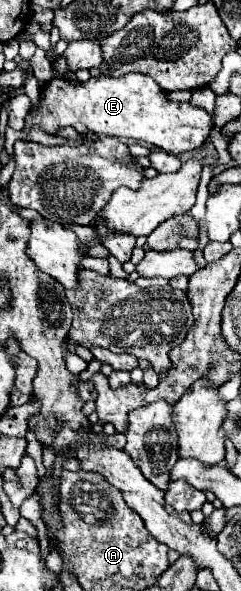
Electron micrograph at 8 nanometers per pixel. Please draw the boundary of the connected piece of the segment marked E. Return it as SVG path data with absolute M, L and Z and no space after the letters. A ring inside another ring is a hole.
M126 73L120 79L114 77L90 77L86 83L74 83L62 77L48 81L40 93L40 105L26 117L26 129L40 125L50 135L56 135L60 127L82 123L94 135L112 135L120 139L136 139L154 145L166 153L178 155L204 145L214 129L214 117L192 103L176 103L166 97L166 91L150 77L142 73Z

